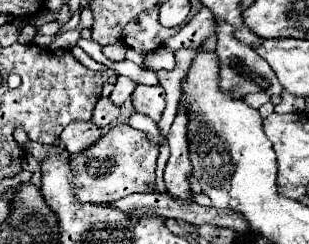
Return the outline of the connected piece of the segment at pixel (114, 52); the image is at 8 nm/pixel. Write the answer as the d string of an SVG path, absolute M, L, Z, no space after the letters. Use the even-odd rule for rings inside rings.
M123 42L103 46L103 54L105 54L109 60L125 60L125 50L127 50L127 46L125 46Z

